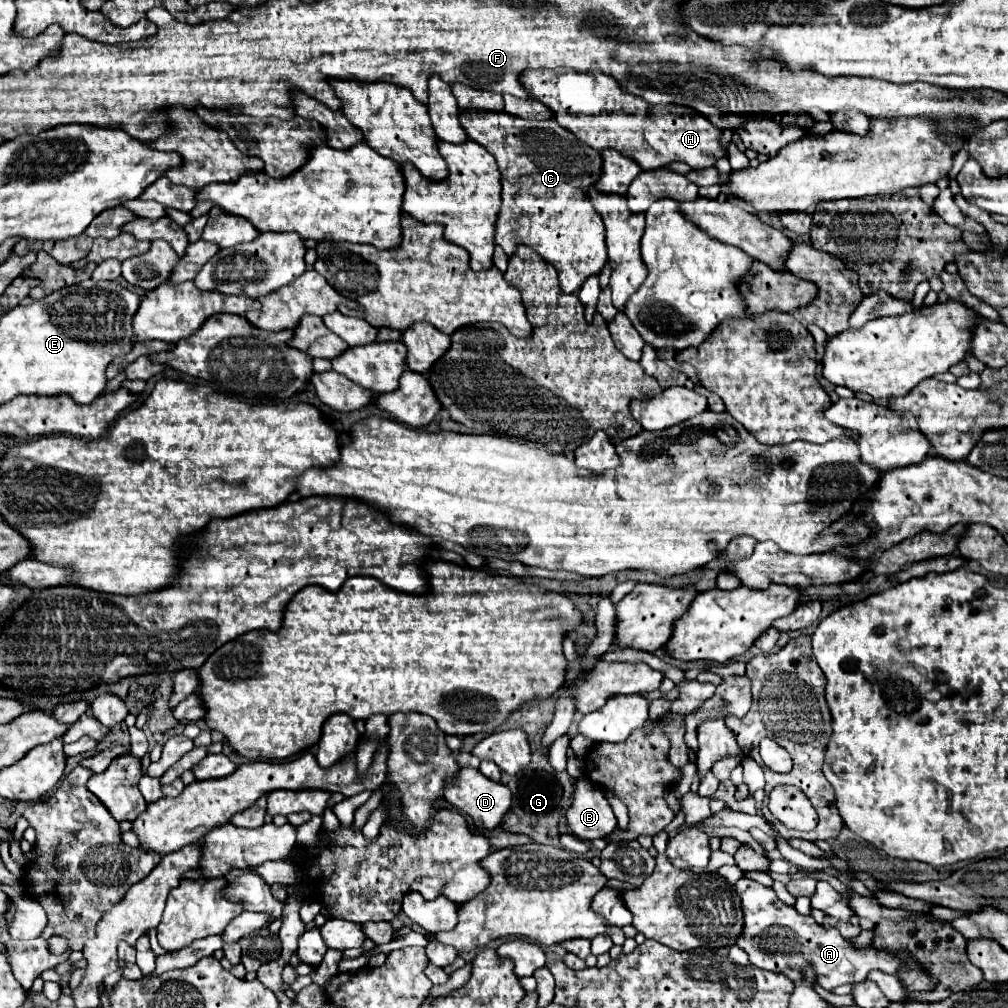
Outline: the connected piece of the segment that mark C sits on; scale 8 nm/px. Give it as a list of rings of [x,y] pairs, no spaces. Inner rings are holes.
[[[461,110],[459,122],[471,140],[495,156],[501,172],[503,192],[495,242],[507,256],[517,244],[531,246],[557,270],[563,292],[579,292],[583,282],[599,274],[607,262],[603,218],[585,194],[601,176],[599,152],[579,142],[553,118],[522,119],[507,112]]]

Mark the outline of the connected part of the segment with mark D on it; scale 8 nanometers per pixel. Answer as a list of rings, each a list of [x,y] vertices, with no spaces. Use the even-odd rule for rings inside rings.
[[[461,768],[459,782],[455,782],[455,786],[447,786],[445,800],[451,806],[459,808],[463,814],[467,814],[473,820],[473,826],[477,830],[493,830],[493,828],[497,828],[501,824],[503,816],[511,810],[513,794],[511,794],[511,790],[505,784],[493,782],[493,780],[485,778],[483,774],[479,774],[473,768]]]

